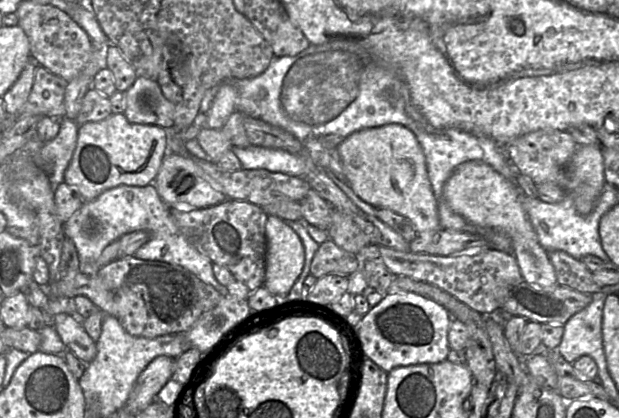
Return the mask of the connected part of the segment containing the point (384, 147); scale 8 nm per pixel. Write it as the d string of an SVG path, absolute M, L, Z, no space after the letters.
M399 124L366 128L349 135L337 149L345 182L363 201L406 217L417 234L439 229L438 207L425 156L412 131Z

